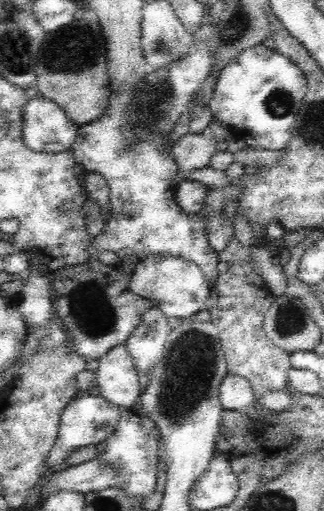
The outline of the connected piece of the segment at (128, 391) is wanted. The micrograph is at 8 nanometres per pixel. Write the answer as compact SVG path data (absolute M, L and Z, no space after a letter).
M126 345L113 347L98 361L96 382L100 394L113 406L127 410L137 408L141 397L140 373Z

